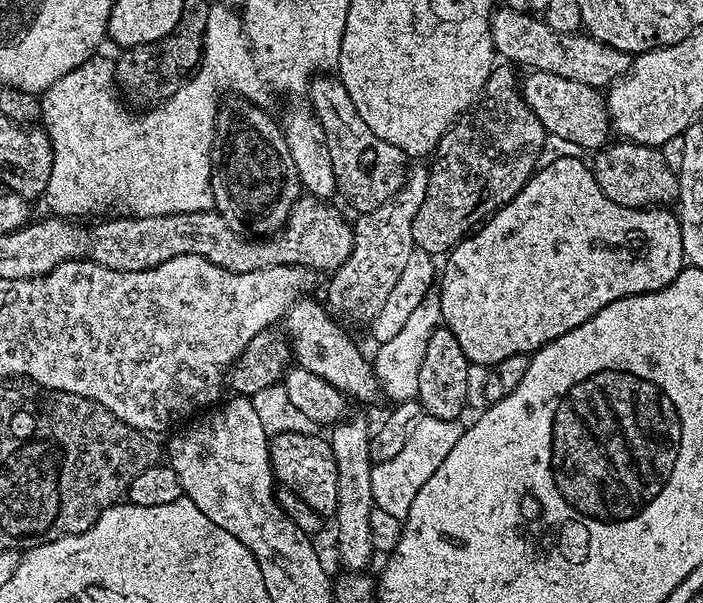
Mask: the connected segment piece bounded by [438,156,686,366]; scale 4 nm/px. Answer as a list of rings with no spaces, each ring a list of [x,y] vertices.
[[[560,156],[557,160],[546,164],[528,177],[524,189],[510,203],[503,204],[475,231],[465,236],[451,252],[447,253],[445,260],[448,261],[445,262],[444,268],[442,264],[442,275],[438,280],[442,298],[442,314],[444,315],[442,324],[443,327],[452,331],[454,338],[458,338],[458,346],[462,346],[462,354],[471,363],[491,366],[502,362],[502,358],[528,356],[537,352],[539,348],[545,348],[547,344],[554,342],[562,334],[582,326],[582,322],[594,318],[594,314],[598,314],[598,310],[610,306],[610,302],[618,302],[627,296],[641,296],[647,292],[657,292],[670,286],[674,282],[674,278],[678,278],[678,274],[686,266],[680,216],[675,211],[673,211],[674,213],[668,212],[672,210],[664,206],[627,208],[618,206],[618,202],[610,202],[610,198],[606,198],[606,194],[602,194],[591,167],[585,161],[583,164],[576,156]]]

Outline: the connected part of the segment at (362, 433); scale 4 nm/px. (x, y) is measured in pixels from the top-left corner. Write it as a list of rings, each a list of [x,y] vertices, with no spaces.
[[[341,419],[331,425],[330,443],[334,450],[334,462],[338,466],[338,490],[336,491],[336,556],[340,559],[340,568],[350,572],[363,572],[368,568],[367,564],[374,557],[374,551],[370,536],[370,514],[374,507],[372,503],[372,491],[370,490],[370,474],[372,473],[372,459],[368,453],[368,441],[370,439],[370,428],[364,420]]]

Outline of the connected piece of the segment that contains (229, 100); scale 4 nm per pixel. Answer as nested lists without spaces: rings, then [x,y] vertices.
[[[229,95],[221,99],[216,110],[212,143],[212,202],[215,211],[235,232],[252,238],[263,238],[280,231],[302,195],[298,170],[294,166],[294,158],[290,158],[290,146],[286,146],[283,127],[277,117],[275,120],[270,113],[264,111],[268,110],[242,96]]]

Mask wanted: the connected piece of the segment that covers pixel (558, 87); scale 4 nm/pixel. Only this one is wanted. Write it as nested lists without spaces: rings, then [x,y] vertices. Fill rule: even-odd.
[[[531,71],[528,76],[523,79],[521,92],[531,112],[542,122],[545,133],[589,152],[599,151],[609,143],[611,120],[607,99],[599,89],[545,71]]]

